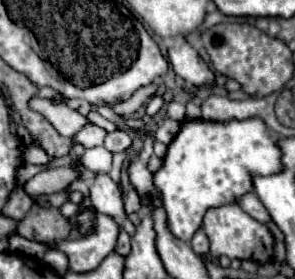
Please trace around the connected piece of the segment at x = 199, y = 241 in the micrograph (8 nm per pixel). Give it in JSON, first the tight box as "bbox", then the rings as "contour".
{"bbox":[191,229,209,255],"contour":[[[199,229],[199,231],[193,235],[191,247],[193,247],[193,251],[195,251],[197,255],[209,255],[209,239],[207,239],[207,235],[205,235],[203,229]]]}

